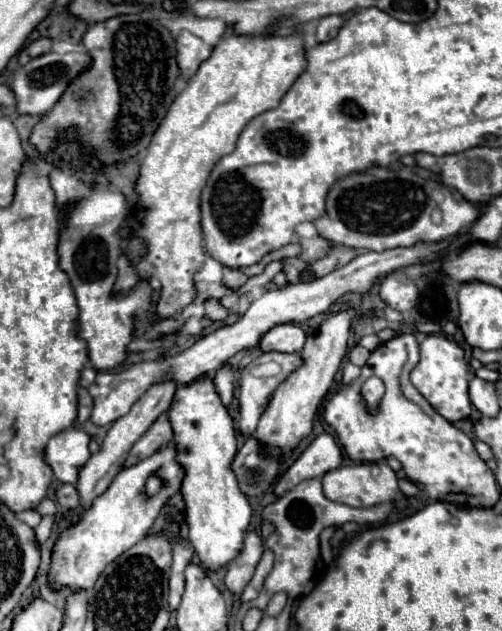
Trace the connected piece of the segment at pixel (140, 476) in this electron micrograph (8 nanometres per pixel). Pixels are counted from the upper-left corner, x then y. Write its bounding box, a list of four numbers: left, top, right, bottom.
[50,445,184,589]

